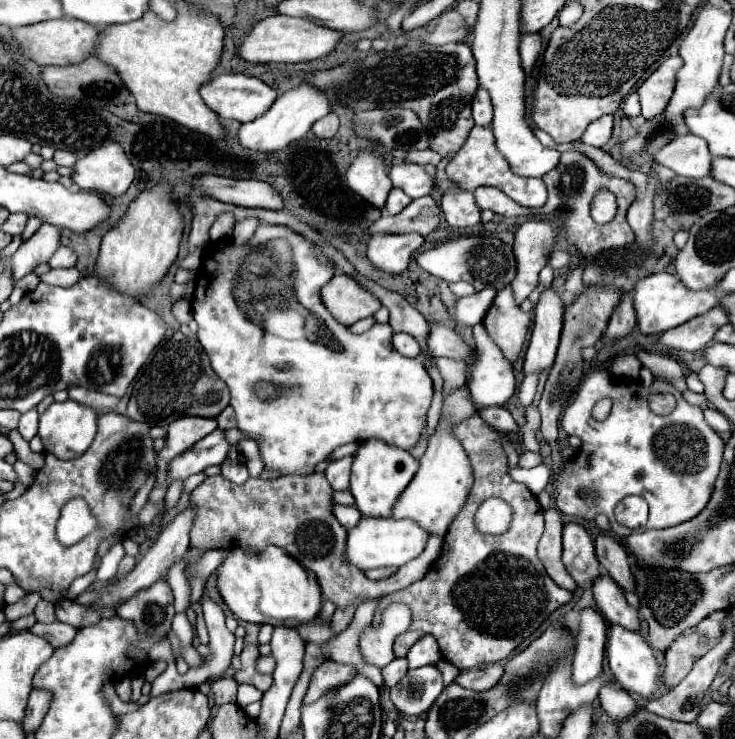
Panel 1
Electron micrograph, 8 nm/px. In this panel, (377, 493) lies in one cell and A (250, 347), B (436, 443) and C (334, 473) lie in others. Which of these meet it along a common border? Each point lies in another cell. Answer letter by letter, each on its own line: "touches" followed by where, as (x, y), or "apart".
A: touches (385, 442)
B: touches (405, 487)
C: touches (350, 471)

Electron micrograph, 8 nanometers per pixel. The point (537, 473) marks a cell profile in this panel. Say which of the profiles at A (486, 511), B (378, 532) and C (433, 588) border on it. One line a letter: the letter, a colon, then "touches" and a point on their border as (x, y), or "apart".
A: apart
B: apart
C: touches (520, 482)

